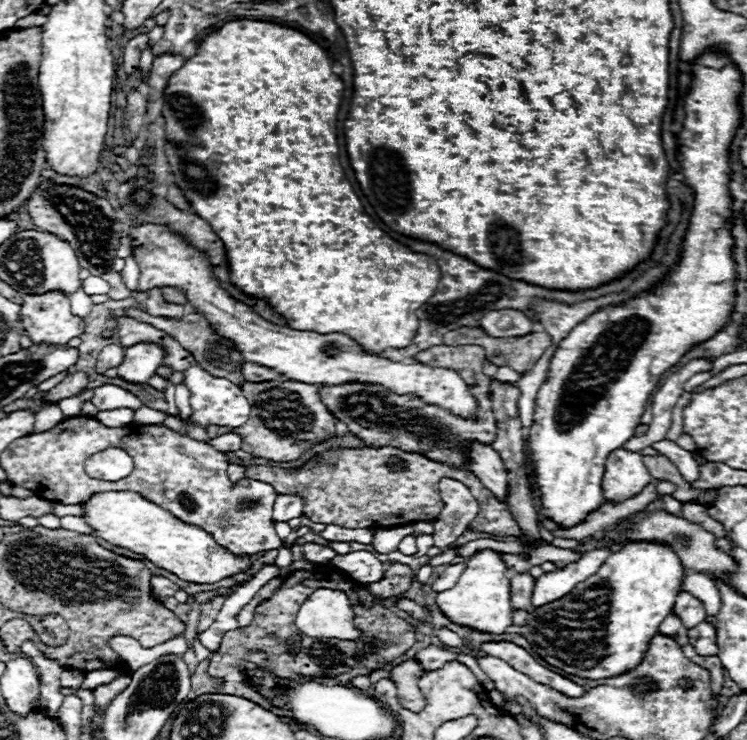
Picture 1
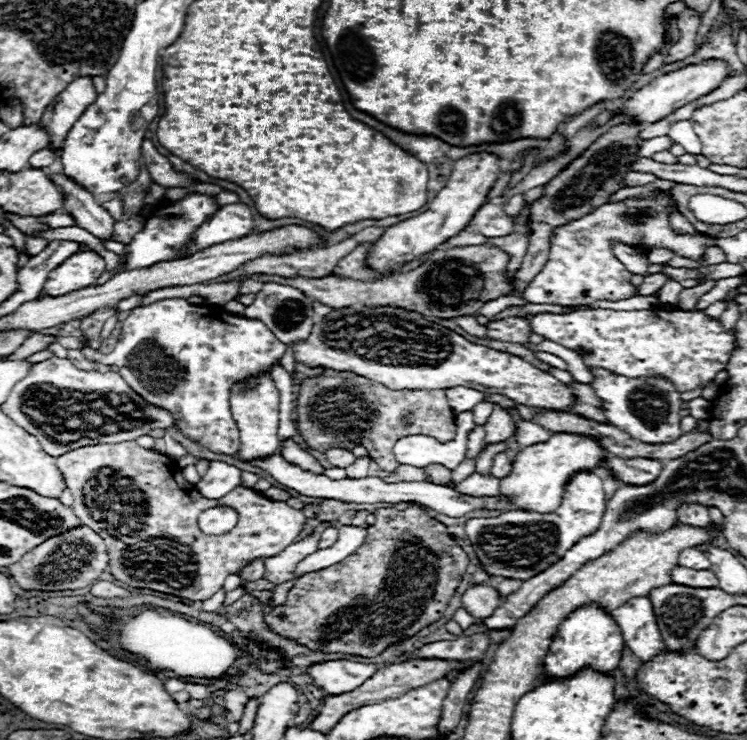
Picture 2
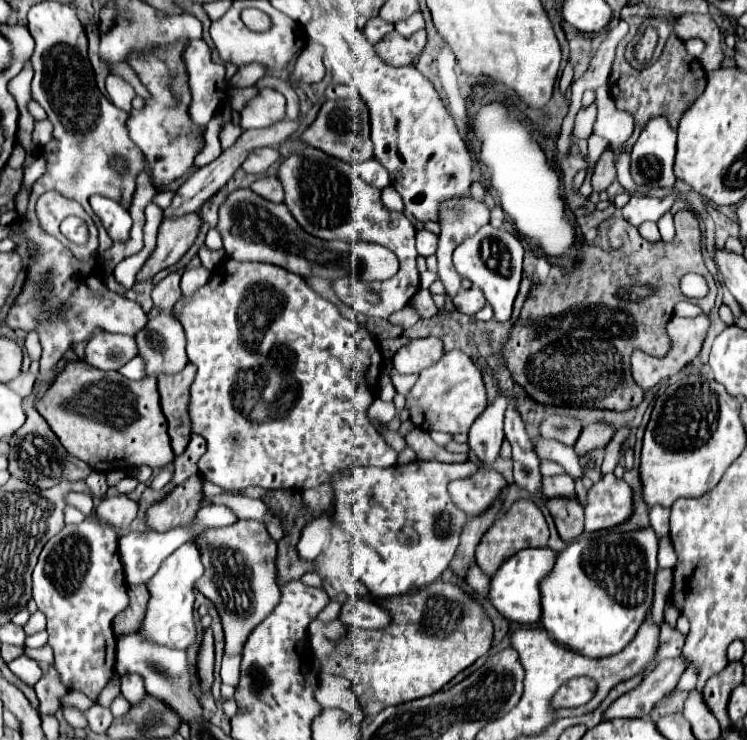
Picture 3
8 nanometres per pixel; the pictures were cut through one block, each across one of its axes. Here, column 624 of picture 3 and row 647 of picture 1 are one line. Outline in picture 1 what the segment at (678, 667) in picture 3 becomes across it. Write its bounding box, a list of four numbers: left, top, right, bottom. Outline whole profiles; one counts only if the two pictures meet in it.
[688,622,718,656]

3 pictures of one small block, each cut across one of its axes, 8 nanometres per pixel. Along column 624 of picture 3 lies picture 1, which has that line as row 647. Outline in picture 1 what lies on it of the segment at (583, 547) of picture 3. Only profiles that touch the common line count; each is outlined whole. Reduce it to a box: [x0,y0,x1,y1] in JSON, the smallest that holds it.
[520,542,686,678]

